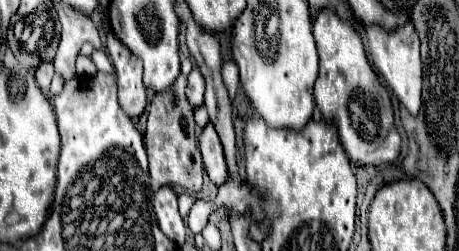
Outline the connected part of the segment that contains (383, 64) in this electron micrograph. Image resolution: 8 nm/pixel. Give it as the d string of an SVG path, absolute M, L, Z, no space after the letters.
M411 22L397 28L395 32L385 32L379 26L367 26L367 48L371 54L371 60L375 68L383 74L385 82L391 86L397 100L407 108L411 116L415 116L421 108L421 82L423 82L423 70L421 70L421 58L419 58L419 38Z

